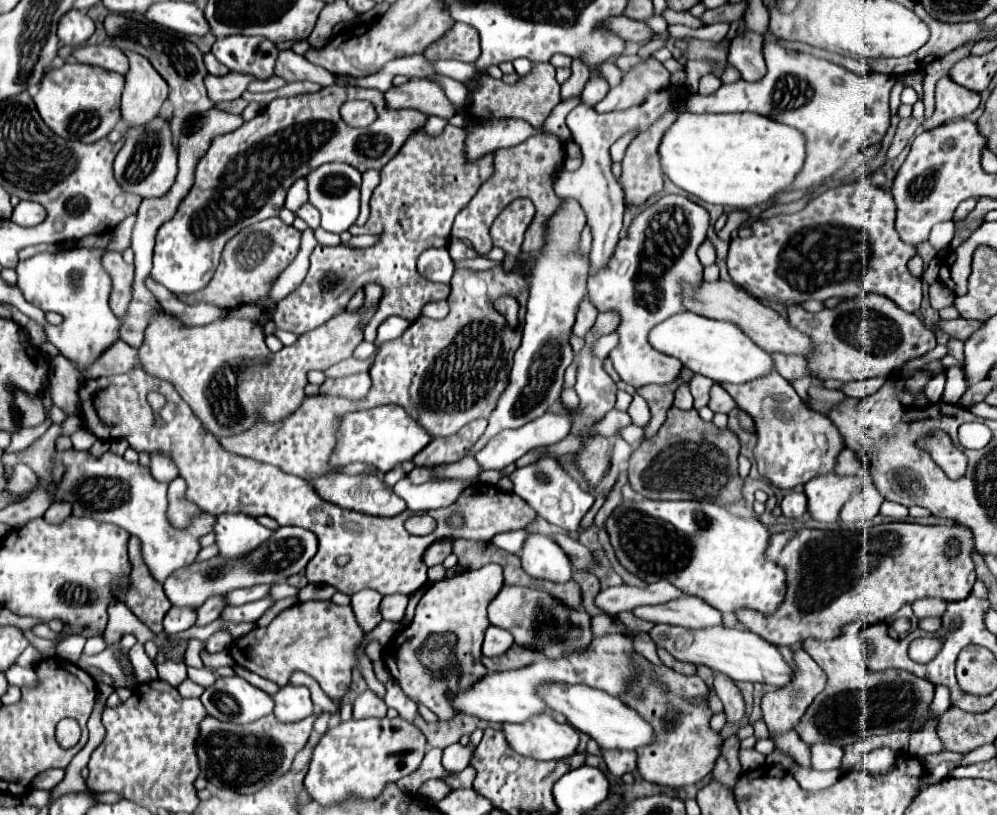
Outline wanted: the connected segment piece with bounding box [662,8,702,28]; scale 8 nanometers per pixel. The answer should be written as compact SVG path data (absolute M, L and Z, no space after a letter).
M666 8L666 10L662 12L662 16L664 16L664 20L666 20L668 24L684 24L684 26L690 26L690 28L700 28L700 26L702 26L700 18L694 18L694 16L690 16L688 12L674 12L674 10Z

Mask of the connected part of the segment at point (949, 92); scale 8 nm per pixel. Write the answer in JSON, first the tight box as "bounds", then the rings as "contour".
{"bounds":[924,76,980,130],"contour":[[[948,76],[940,78],[936,84],[936,110],[930,120],[924,120],[924,130],[936,128],[948,120],[962,118],[970,112],[974,112],[980,104],[980,94],[970,92],[968,88],[962,88],[960,84],[954,84]]]}

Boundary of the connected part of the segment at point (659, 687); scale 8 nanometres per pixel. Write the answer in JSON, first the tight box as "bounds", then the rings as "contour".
{"bounds":[624,666,722,788],"contour":[[[654,666],[652,676],[644,674],[636,686],[642,686],[644,698],[624,698],[624,702],[642,714],[656,730],[656,742],[646,748],[638,748],[638,772],[644,780],[670,786],[684,788],[690,784],[698,784],[706,778],[714,762],[720,754],[722,740],[716,732],[710,730],[710,710],[708,704],[692,706],[682,700],[682,696],[702,696],[708,692],[708,686],[700,676],[684,676],[666,666]]]}

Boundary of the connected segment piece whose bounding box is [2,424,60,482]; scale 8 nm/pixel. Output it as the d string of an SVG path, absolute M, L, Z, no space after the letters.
M52 424L46 434L42 438L38 438L30 448L22 450L22 452L16 452L16 454L4 454L2 456L2 464L6 468L12 468L16 466L18 462L30 466L40 478L42 482L50 482L52 476L50 476L50 464L52 464L52 456L56 452L54 448L54 440L60 436L60 428L56 424Z

